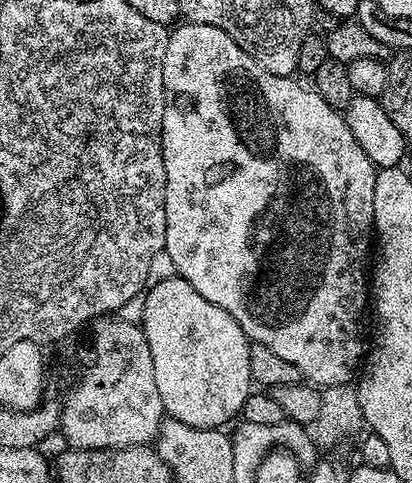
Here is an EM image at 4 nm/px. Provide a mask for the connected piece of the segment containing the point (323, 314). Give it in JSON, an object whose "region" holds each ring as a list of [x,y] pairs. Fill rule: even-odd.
{"region":[[[177,23],[168,33],[166,58],[162,58],[162,82],[162,158],[166,166],[166,238],[163,251],[170,254],[176,275],[190,282],[190,286],[194,286],[206,302],[222,306],[222,310],[226,310],[226,314],[242,326],[251,343],[270,346],[278,358],[298,366],[301,377],[307,383],[321,389],[339,383],[353,383],[366,352],[366,344],[360,341],[360,323],[364,320],[364,307],[370,304],[368,251],[374,248],[376,165],[366,158],[366,150],[354,142],[354,134],[350,134],[350,126],[346,126],[343,115],[331,108],[316,93],[315,87],[303,88],[292,76],[270,74],[258,61],[250,58],[250,54],[246,54],[246,50],[242,50],[242,46],[238,46],[226,30],[218,30],[218,26]]]}

